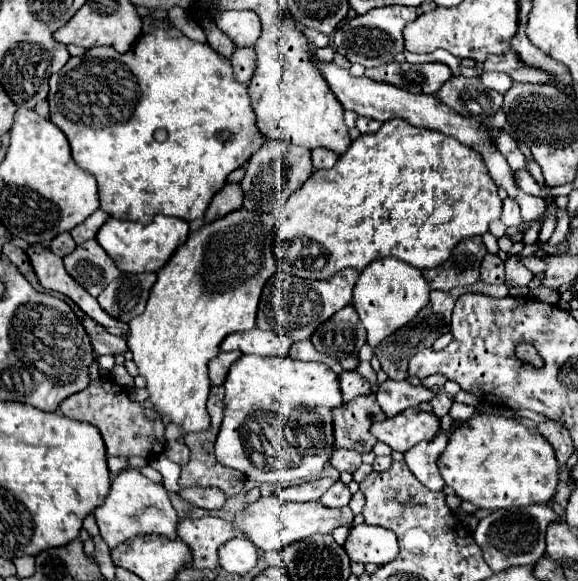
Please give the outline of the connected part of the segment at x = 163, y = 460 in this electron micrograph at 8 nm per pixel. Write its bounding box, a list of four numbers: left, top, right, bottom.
[149,454,181,494]

